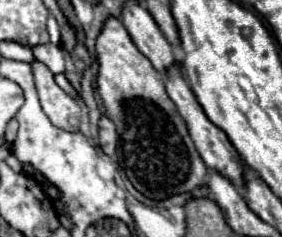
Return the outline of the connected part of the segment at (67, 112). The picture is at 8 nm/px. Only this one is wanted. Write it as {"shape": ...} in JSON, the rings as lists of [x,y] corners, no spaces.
{"shape":[[[33,62],[31,66],[33,66],[35,82],[37,82],[39,100],[41,100],[45,114],[49,116],[49,120],[61,130],[79,132],[81,130],[81,120],[79,120],[81,104],[79,104],[79,100],[69,96],[67,92],[63,92],[53,82],[53,74],[45,64]]]}

